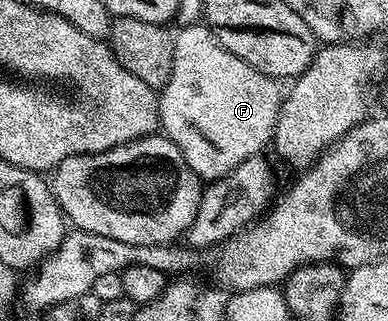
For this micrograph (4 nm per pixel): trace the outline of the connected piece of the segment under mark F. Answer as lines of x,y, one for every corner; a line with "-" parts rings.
185,25
181,30
176,30
171,79
167,79
159,93
157,116
160,132
175,143
175,147
179,147
187,167
191,167
196,177
205,183
218,181
239,167
239,163
264,154
265,148
270,148
283,100
282,90
277,90
277,85
274,78
255,71
251,63
243,63
239,55
231,55
231,51
219,43
216,32
208,25

